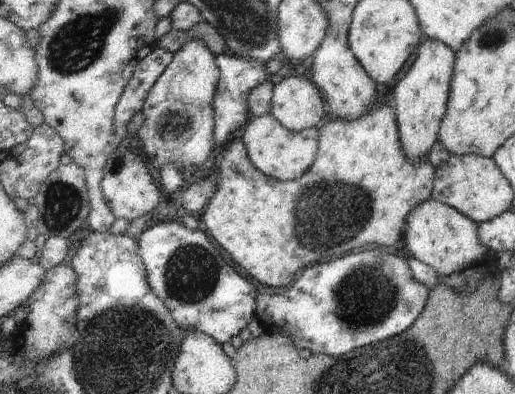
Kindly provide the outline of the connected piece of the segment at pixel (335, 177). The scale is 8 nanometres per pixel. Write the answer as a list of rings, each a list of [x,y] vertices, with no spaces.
[[[391,103],[376,104],[370,109],[365,116],[357,118],[357,120],[339,120],[328,119],[323,123],[323,126],[318,127],[318,152],[315,153],[313,164],[306,173],[303,173],[297,180],[283,181],[282,179],[273,178],[271,175],[265,174],[262,170],[259,170],[255,166],[254,162],[250,158],[249,151],[242,141],[242,138],[235,140],[233,138],[230,145],[222,149],[218,154],[218,160],[213,165],[219,172],[219,192],[217,196],[209,203],[206,209],[203,210],[201,215],[206,230],[217,241],[224,250],[226,250],[230,256],[251,276],[257,279],[261,284],[266,286],[272,286],[281,288],[290,287],[297,279],[298,272],[311,264],[311,262],[319,262],[319,260],[327,260],[329,258],[329,250],[331,250],[331,256],[341,256],[345,252],[351,252],[355,248],[368,248],[367,244],[377,244],[377,247],[389,247],[393,246],[397,240],[402,238],[403,228],[405,224],[405,217],[413,208],[415,208],[421,202],[430,198],[430,192],[432,190],[434,168],[426,162],[425,158],[417,160],[417,162],[411,162],[407,160],[403,154],[401,154],[401,146],[399,146],[397,127],[395,124],[394,110],[391,107]]]

